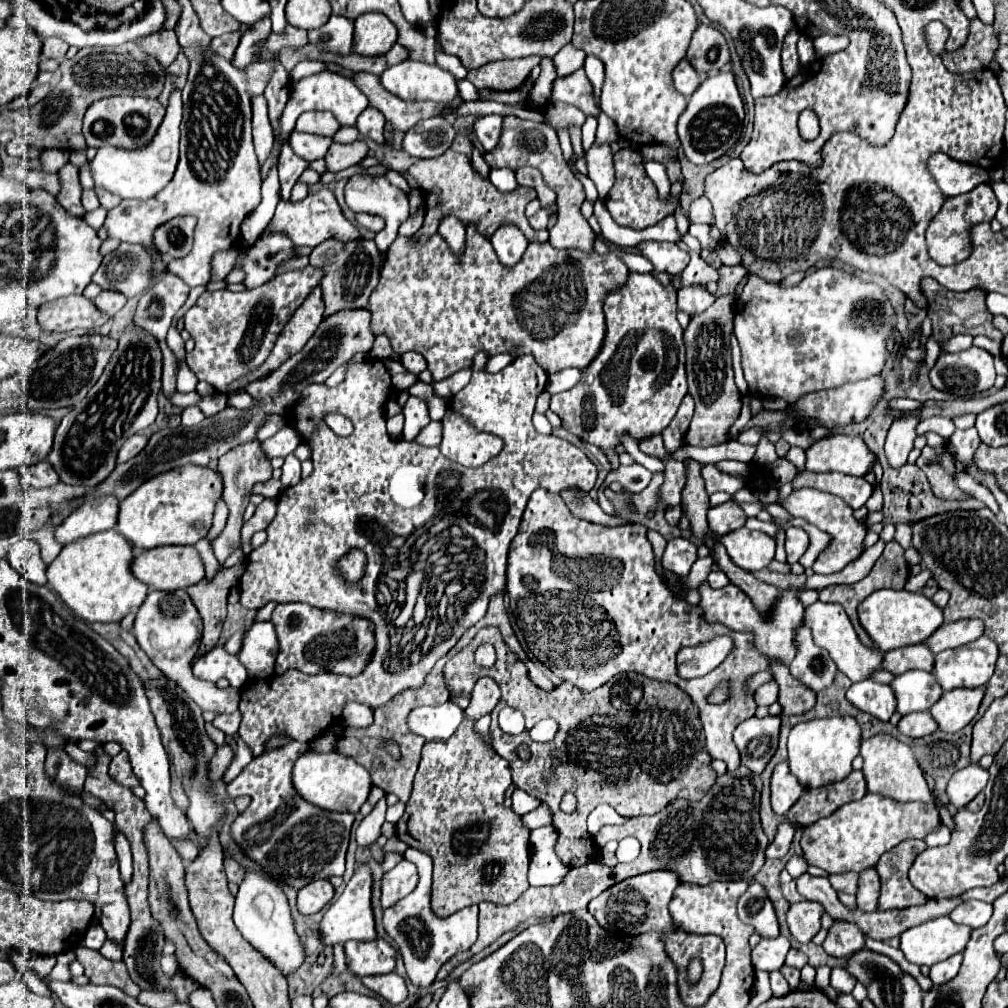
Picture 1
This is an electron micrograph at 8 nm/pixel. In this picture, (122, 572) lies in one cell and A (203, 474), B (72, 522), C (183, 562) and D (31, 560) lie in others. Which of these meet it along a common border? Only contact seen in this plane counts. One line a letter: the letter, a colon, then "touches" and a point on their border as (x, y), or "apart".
A: touches (126, 539)
B: touches (89, 535)
C: touches (134, 575)
D: touches (46, 576)

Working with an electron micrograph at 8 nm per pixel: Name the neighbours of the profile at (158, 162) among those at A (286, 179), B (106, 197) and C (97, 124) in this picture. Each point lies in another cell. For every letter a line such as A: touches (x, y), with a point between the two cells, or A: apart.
A: apart
B: touches (109, 191)
C: touches (145, 145)

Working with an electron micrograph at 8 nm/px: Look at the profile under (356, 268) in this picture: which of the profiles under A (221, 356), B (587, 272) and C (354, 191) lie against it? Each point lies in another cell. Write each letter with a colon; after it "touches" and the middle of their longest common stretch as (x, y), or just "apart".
A: touches (320, 271)
B: touches (378, 280)
C: touches (377, 246)

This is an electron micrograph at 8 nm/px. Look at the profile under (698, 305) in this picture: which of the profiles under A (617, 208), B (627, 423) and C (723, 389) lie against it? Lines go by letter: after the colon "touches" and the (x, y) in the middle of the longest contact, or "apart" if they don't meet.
A: apart
B: touches (677, 299)
C: touches (705, 309)

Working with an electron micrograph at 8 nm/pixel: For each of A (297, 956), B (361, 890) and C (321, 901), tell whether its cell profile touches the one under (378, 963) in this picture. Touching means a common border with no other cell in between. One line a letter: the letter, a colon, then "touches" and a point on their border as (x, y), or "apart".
A: apart
B: touches (358, 940)
C: apart

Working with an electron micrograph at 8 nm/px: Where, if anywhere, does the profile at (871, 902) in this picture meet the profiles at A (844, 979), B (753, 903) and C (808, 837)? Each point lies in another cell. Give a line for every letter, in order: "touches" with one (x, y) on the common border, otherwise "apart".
A: apart
B: apart
C: touches (866, 867)

